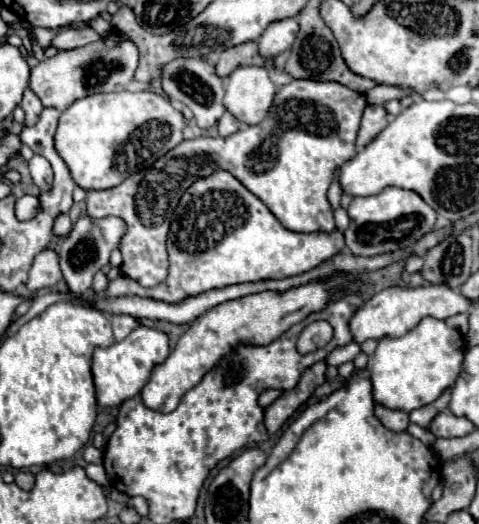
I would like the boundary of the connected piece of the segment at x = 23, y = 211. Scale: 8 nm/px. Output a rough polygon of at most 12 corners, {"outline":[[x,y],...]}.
{"outline":[[24,195],[16,201],[18,221],[28,221],[38,213],[36,197]]}

